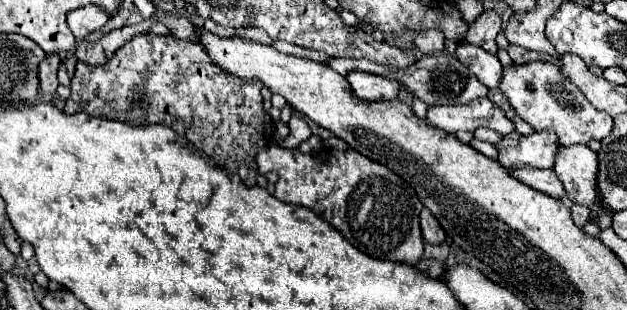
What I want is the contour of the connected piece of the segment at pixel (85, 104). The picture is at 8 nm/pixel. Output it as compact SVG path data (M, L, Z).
M136 35L100 67L80 61L70 79L70 89L72 95L66 99L66 113L86 111L134 127L146 123L170 125L218 167L236 173L246 187L252 187L258 175L256 153L274 139L274 123L262 109L262 85L258 81L228 77L222 69L208 63L198 43L172 35Z

